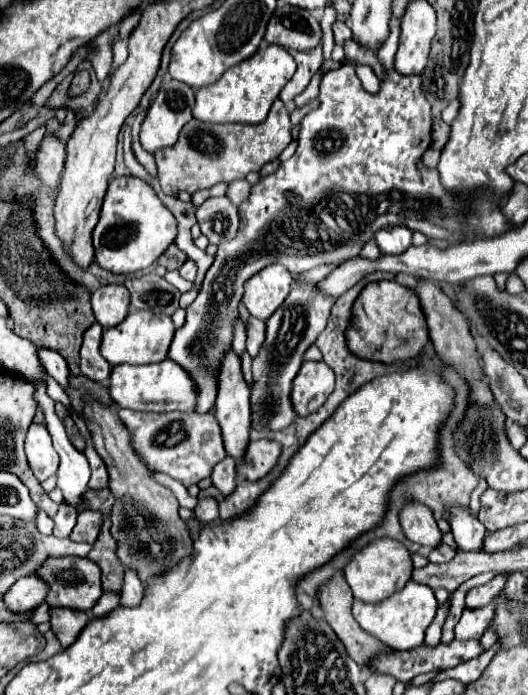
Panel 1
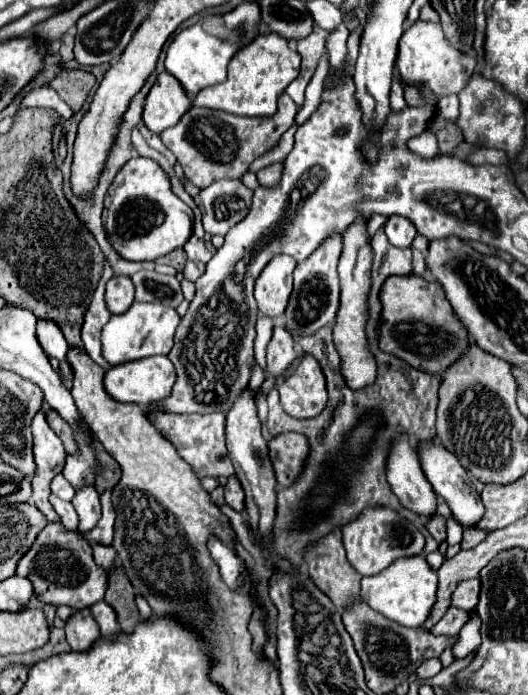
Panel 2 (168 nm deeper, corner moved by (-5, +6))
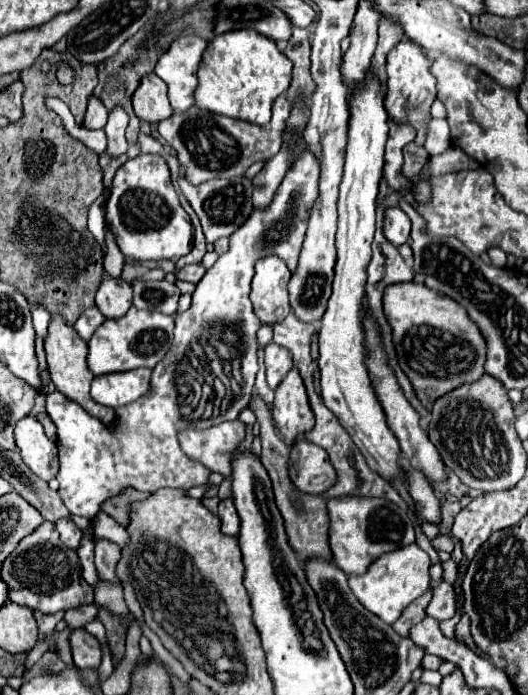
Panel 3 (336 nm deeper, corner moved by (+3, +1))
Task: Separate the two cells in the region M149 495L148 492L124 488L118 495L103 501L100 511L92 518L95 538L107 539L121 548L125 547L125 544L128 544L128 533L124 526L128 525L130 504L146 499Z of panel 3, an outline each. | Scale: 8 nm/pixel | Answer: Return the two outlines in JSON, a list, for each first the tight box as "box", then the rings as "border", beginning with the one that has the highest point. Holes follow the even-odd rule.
[{"box":[100,488,149,526],"border":[[[124,488],[120,490],[118,495],[114,495],[110,499],[103,501],[100,511],[107,513],[114,521],[120,523],[121,526],[128,525],[128,517],[130,512],[130,504],[149,497],[148,492],[139,492],[133,488]]]},{"box":[92,512,128,548],"border":[[[97,512],[96,517],[92,518],[92,522],[94,523],[95,538],[107,539],[121,548],[128,544],[128,533],[124,526],[114,521],[107,513]]]}]

